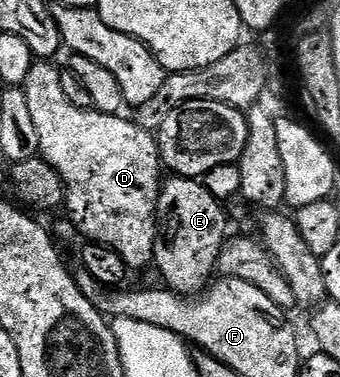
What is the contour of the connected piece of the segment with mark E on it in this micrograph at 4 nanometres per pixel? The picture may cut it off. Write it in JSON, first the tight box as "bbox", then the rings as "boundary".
{"bbox":[153,175,227,295],"boundary":[[[173,175],[162,184],[157,195],[157,238],[153,260],[155,269],[166,281],[162,282],[174,294],[197,295],[210,284],[221,247],[227,240],[225,209],[226,206],[217,201],[200,180]]]}

